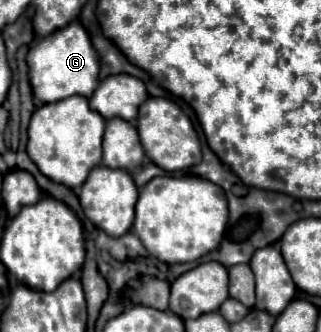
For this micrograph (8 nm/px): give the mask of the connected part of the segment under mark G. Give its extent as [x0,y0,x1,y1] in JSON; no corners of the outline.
[27,21,101,103]

